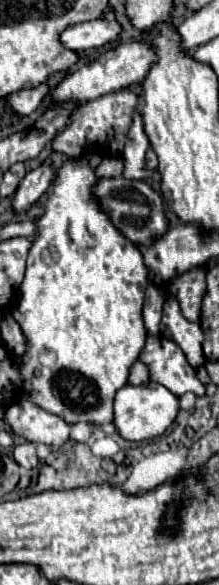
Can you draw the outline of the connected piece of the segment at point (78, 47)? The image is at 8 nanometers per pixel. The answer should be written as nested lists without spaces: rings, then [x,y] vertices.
[[[96,19],[96,21],[86,21],[74,27],[68,27],[62,33],[62,43],[70,47],[72,51],[84,51],[92,47],[102,47],[104,43],[114,41],[120,35],[122,27],[120,23],[106,21],[106,19]]]

